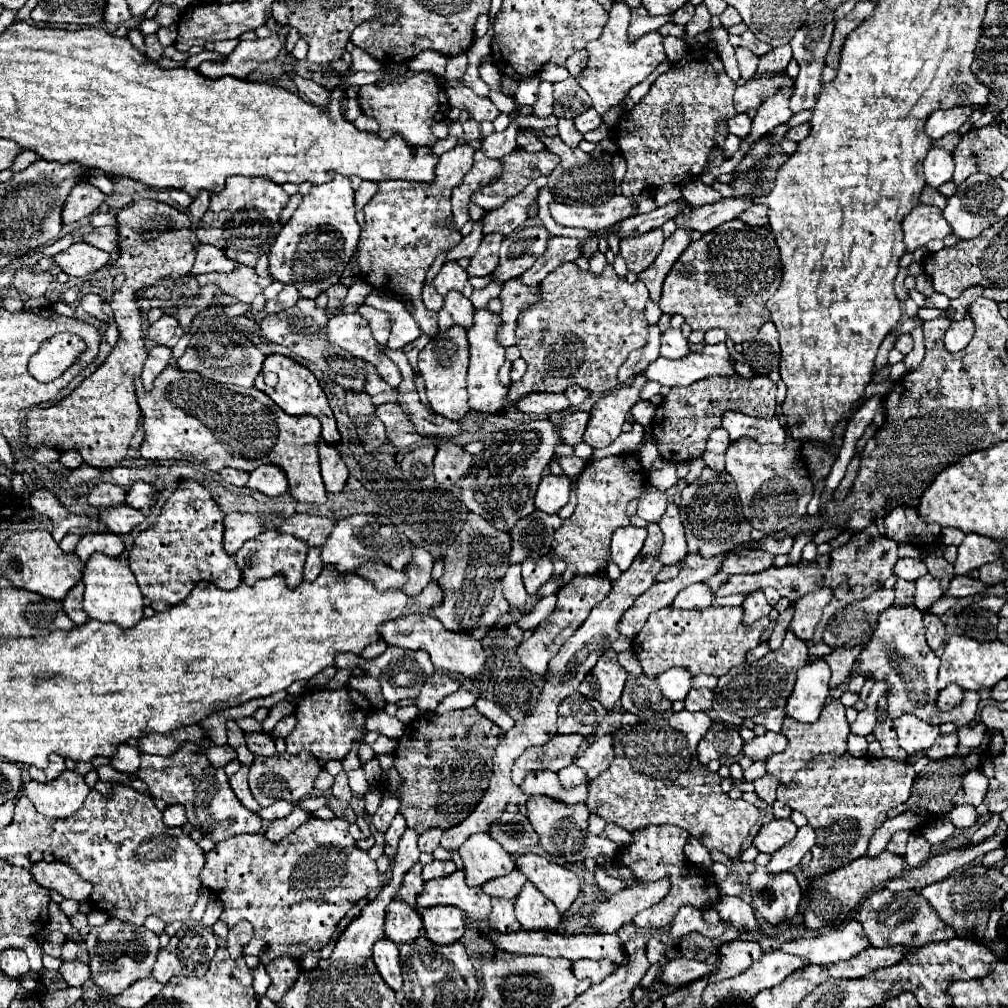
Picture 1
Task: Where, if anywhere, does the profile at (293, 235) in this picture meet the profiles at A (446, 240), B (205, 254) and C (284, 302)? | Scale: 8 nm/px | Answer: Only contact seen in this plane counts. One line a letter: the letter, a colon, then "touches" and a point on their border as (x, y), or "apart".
A: touches (357, 244)
B: apart
C: touches (296, 287)

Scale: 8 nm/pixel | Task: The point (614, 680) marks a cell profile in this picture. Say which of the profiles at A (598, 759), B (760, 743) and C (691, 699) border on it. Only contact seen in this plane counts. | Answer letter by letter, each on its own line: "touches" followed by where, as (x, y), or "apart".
A: apart
B: apart
C: apart

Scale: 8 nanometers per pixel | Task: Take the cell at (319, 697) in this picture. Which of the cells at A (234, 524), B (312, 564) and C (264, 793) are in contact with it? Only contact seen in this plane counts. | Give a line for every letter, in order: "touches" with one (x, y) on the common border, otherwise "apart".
A: apart
B: apart
C: touches (308, 753)

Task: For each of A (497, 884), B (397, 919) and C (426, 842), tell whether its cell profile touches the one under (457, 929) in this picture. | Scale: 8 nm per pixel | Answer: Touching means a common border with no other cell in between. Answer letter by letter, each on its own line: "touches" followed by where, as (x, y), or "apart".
A: apart
B: touches (422, 919)
C: apart

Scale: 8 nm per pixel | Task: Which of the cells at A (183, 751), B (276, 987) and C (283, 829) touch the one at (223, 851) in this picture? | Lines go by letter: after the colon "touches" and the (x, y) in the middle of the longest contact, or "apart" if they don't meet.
A: touches (238, 834)
B: touches (281, 957)
C: touches (288, 834)

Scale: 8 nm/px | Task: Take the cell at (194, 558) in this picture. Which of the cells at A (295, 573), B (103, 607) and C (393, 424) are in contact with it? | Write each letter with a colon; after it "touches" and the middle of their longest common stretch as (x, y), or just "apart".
A: touches (239, 567)
B: touches (136, 581)
C: apart

